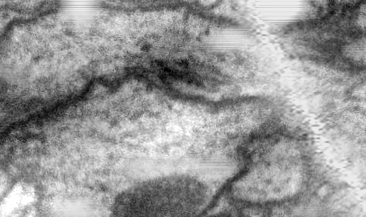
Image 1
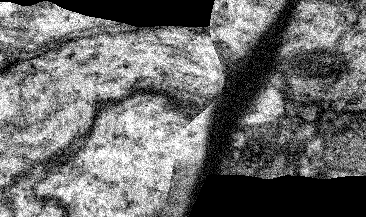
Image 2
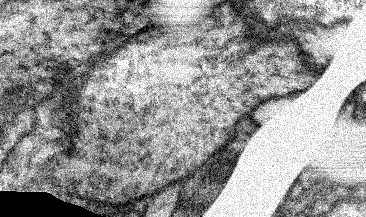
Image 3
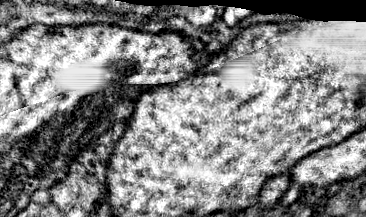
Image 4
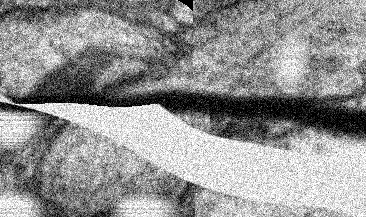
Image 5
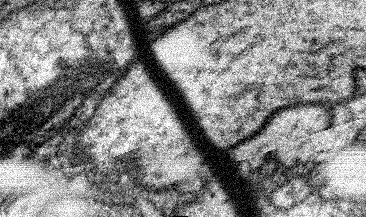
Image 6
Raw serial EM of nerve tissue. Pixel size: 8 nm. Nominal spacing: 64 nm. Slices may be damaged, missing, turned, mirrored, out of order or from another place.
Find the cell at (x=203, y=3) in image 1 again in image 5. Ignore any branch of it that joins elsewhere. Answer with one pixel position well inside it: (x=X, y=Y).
(x=186, y=13)

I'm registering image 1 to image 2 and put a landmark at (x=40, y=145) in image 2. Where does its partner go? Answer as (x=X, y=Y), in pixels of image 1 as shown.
(x=24, y=104)

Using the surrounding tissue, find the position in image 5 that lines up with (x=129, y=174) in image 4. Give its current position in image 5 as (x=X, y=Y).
(x=60, y=166)

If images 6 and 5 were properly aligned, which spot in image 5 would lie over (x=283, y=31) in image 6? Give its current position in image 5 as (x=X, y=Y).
(x=298, y=21)

